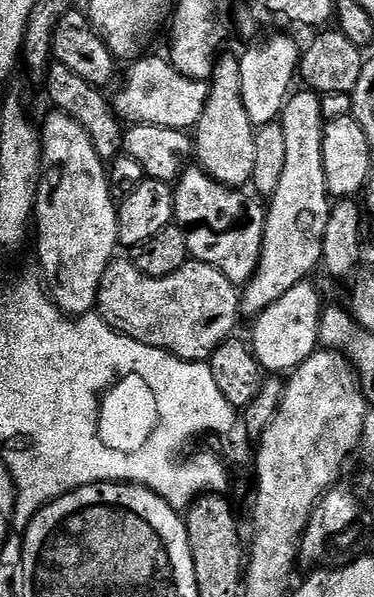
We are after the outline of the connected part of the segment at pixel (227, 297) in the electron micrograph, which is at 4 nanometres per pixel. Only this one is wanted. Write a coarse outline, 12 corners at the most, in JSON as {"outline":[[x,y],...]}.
{"outline":[[205,263],[155,279],[109,264],[95,310],[134,341],[204,361],[241,318]]}

